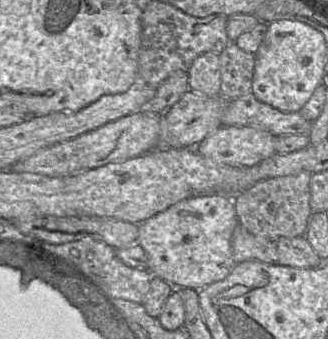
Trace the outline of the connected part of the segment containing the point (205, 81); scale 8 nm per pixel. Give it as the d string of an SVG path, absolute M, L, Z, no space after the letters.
M205 52L196 57L188 69L188 77L190 90L206 96L220 96L219 54Z

